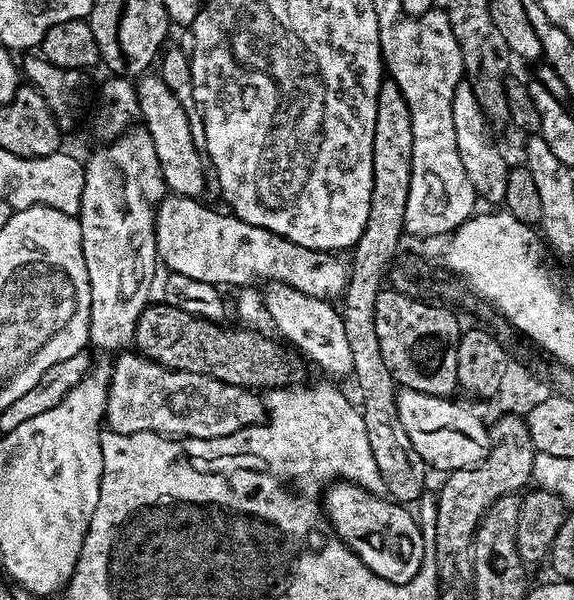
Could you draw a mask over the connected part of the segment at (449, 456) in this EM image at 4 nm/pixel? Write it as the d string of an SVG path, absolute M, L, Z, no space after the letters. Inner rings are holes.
M401 387L396 394L398 402L398 416L402 418L402 426L406 426L406 435L410 442L414 442L414 450L422 454L425 464L438 467L446 472L457 472L463 468L474 468L481 464L488 456L488 449L492 447L493 439L490 435L489 425L483 424L474 413L460 404L455 404L455 399L446 396L431 396L422 394L413 388Z

